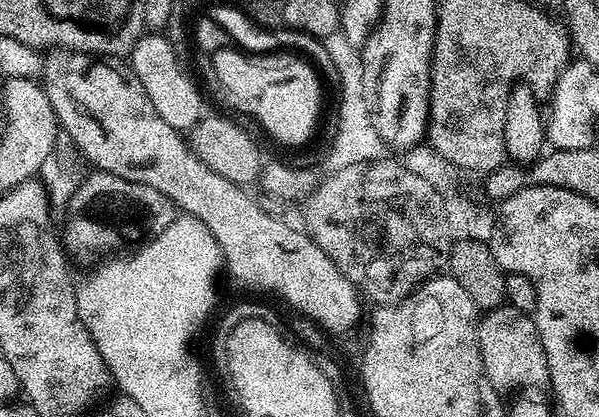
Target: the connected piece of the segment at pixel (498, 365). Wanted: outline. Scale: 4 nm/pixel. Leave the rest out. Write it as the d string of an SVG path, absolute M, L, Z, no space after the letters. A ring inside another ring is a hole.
M509 303L485 310L478 322L478 342L488 383L492 383L498 394L542 391L538 389L545 390L549 386L548 355L544 355L544 343L540 343L538 328L531 314L520 311Z

